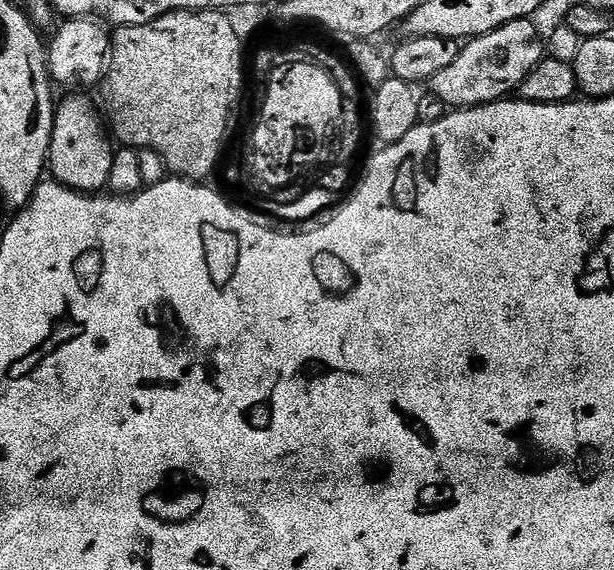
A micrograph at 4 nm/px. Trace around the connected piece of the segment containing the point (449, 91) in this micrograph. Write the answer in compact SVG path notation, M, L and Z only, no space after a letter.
M531 19L511 20L509 24L503 24L484 36L469 39L461 47L458 58L446 66L446 70L434 74L430 82L431 95L435 96L449 109L476 108L479 104L493 104L496 100L511 97L519 89L521 82L540 65L546 56L546 42L538 34L532 25Z

